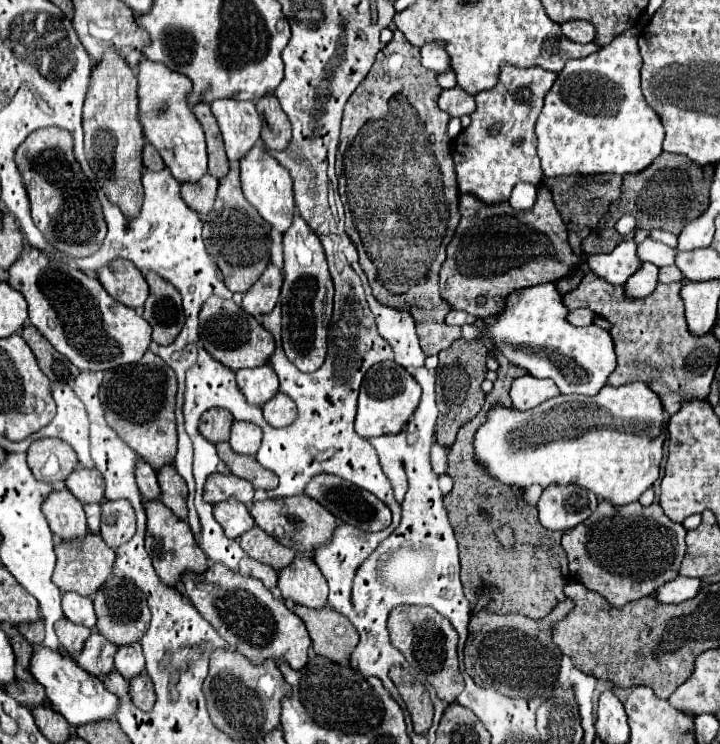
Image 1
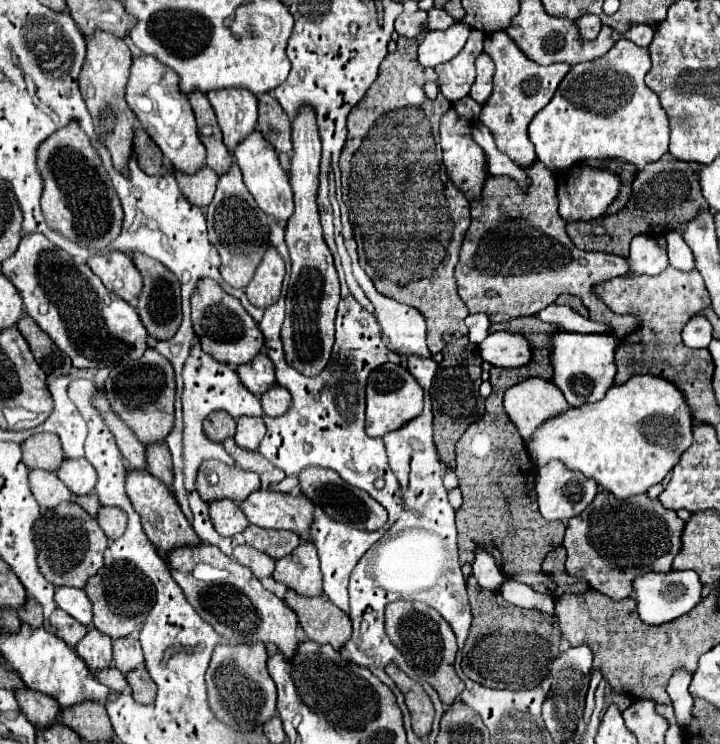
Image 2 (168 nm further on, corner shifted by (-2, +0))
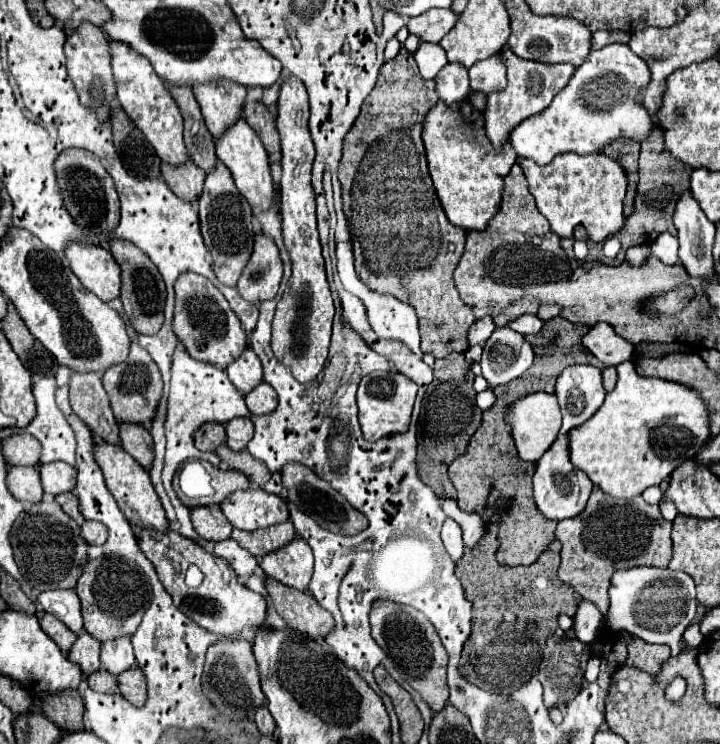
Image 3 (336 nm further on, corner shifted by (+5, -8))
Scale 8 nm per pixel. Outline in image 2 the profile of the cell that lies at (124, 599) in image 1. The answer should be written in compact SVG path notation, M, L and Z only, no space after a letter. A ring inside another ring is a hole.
M118 561L110 567L102 567L88 581L86 593L94 605L94 609L92 609L94 627L112 639L126 637L126 635L134 633L136 629L140 631L144 627L144 621L146 621L154 601L156 601L156 593L154 593L150 579L146 579L134 565L124 563L124 561Z

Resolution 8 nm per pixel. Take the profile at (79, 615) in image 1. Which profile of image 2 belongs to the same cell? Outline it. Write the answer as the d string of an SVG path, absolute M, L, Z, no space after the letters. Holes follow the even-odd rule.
M58 587L56 589L56 605L72 615L86 627L92 627L92 603L84 589L74 587Z

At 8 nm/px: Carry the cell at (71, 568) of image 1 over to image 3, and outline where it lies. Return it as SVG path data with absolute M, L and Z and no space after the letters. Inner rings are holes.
M39 501L37 505L29 505L15 521L11 529L11 545L13 545L13 555L19 565L19 571L23 579L39 591L49 591L49 589L73 589L77 585L77 579L87 563L87 543L81 539L79 525L63 513L63 509L57 505L57 501Z

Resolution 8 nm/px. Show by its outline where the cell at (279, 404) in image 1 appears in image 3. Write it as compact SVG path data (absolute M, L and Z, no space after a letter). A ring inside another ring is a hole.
M259 383L253 391L249 391L245 395L245 403L247 403L247 409L253 413L253 415L265 415L265 413L271 413L275 407L277 407L277 395L275 395L275 389L269 387L269 383Z

